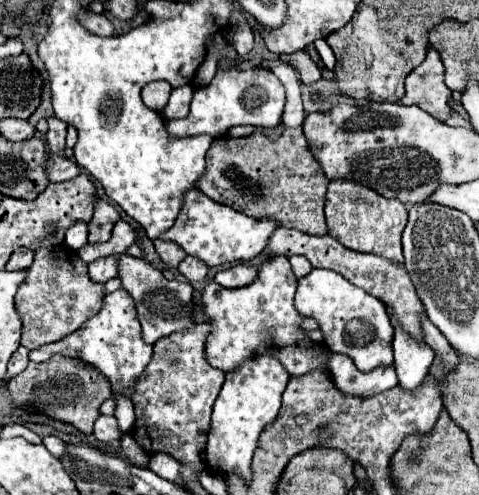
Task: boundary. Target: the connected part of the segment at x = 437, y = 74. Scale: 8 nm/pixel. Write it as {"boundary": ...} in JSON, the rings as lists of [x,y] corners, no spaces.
{"boundary":[[[429,47],[426,60],[408,74],[406,94],[400,104],[414,104],[418,108],[424,108],[440,122],[446,122],[452,114],[452,108],[448,104],[450,96],[452,92],[444,84],[444,66],[440,54]]]}

